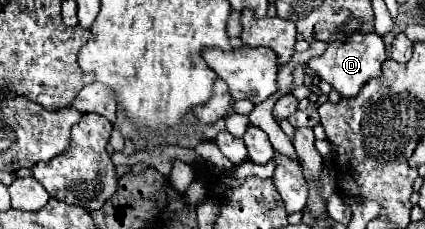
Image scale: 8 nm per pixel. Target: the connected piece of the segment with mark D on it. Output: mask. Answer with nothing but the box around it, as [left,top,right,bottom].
[308,31,386,97]

